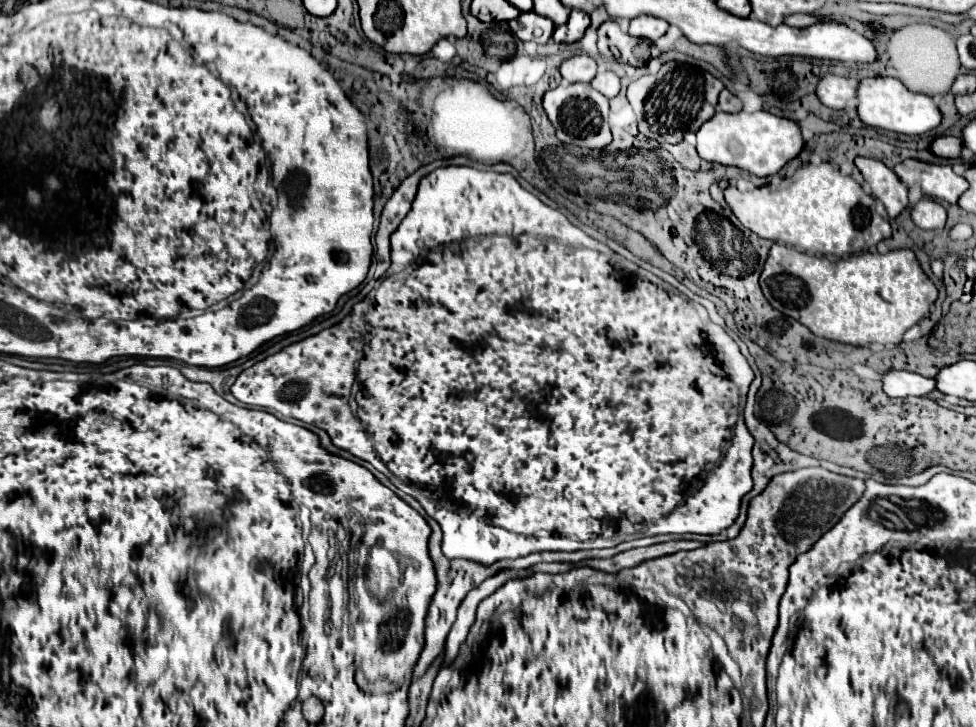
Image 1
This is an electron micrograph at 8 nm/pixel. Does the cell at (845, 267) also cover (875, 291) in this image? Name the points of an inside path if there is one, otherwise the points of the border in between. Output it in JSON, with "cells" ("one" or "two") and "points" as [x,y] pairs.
{"cells":"one","points":[[843,273]]}

